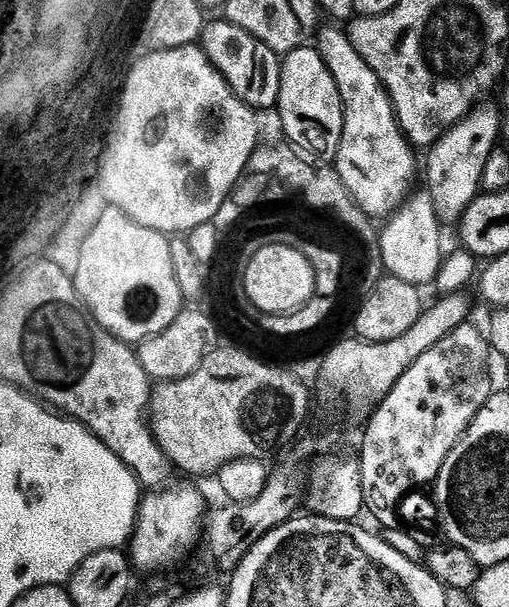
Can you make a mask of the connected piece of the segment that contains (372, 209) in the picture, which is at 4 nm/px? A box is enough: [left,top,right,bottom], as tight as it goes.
[314,26,417,217]

